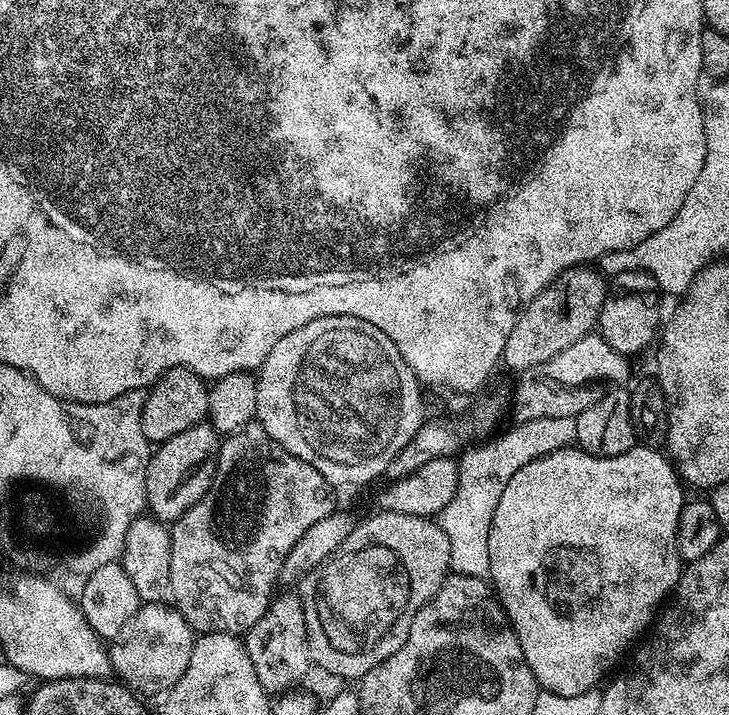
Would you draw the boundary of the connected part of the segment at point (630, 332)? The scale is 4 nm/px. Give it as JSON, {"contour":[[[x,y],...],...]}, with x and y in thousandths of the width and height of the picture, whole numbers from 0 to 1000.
{"contour":[[[850,380],[835,399],[819,452],[822,469],[844,492],[868,501],[901,471],[907,450],[901,431],[905,408],[901,394],[889,380]]]}

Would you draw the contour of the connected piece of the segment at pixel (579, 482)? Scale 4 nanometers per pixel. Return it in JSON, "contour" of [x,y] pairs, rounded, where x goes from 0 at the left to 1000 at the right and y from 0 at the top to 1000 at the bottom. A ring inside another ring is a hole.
{"contour":[[[794,624],[767,627],[716,652],[716,657],[711,657],[711,663],[700,669],[694,685],[689,685],[689,697],[683,702],[683,713],[678,713],[678,730],[672,736],[669,806],[680,838],[691,849],[697,871],[708,883],[708,891],[716,903],[716,915],[745,966],[772,973],[813,966],[819,961],[818,955],[844,931],[845,922],[861,905],[866,908],[890,883],[892,874],[901,866],[903,852],[926,829],[927,817],[933,813],[936,785],[927,748],[930,724],[941,703],[938,687],[941,687],[940,678],[929,666],[920,642],[909,631],[894,624],[874,624],[859,635],[846,638],[811,638]]]}

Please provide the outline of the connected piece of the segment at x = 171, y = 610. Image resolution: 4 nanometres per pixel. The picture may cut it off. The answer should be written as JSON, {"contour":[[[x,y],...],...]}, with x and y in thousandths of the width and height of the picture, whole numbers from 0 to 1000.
{"contour":[[[203,842],[193,846],[184,864],[173,870],[160,895],[152,899],[150,923],[155,941],[162,943],[180,966],[222,971],[254,941],[266,901],[263,878],[240,849],[222,842]]]}

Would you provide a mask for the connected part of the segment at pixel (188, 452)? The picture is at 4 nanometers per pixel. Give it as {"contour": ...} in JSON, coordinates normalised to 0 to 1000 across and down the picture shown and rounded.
{"contour":[[[276,590],[224,617],[209,634],[202,652],[200,705],[210,726],[237,733],[285,690],[296,660],[302,607],[289,592]]]}

